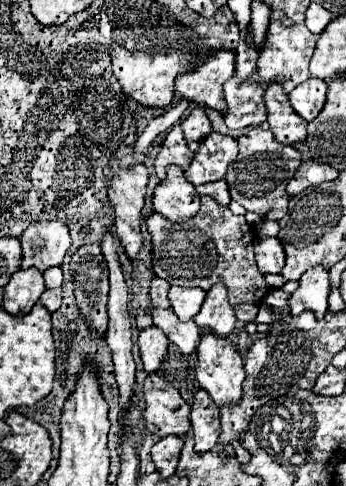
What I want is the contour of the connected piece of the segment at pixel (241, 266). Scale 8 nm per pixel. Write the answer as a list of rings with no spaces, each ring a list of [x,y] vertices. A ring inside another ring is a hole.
[[[201,196],[201,210],[191,220],[173,224],[153,212],[147,218],[147,228],[153,238],[153,270],[169,284],[209,290],[215,282],[223,282],[229,290],[229,302],[233,306],[247,300],[261,302],[269,292],[269,286],[253,260],[253,228],[245,222],[245,216],[231,214],[229,208],[219,206],[211,196]]]

